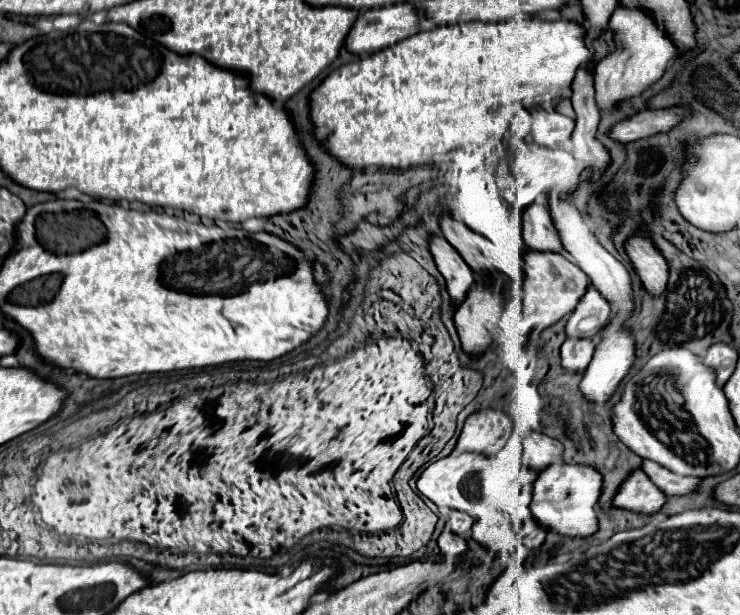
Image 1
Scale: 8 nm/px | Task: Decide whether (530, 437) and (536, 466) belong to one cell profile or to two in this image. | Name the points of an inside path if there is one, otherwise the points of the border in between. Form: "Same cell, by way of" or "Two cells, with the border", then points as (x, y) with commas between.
Same cell, by way of (534, 448)

